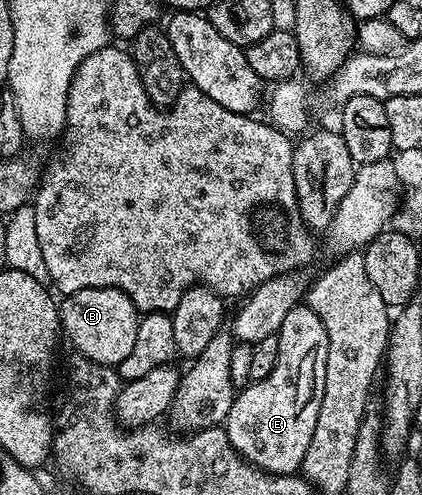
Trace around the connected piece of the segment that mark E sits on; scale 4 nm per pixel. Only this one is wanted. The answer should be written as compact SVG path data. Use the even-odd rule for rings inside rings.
M300 303L285 315L277 336L279 361L263 381L251 381L236 392L225 428L229 443L244 461L267 473L298 474L305 451L309 451L309 439L313 439L313 427L317 427L317 411L321 411L329 335L318 315Z

